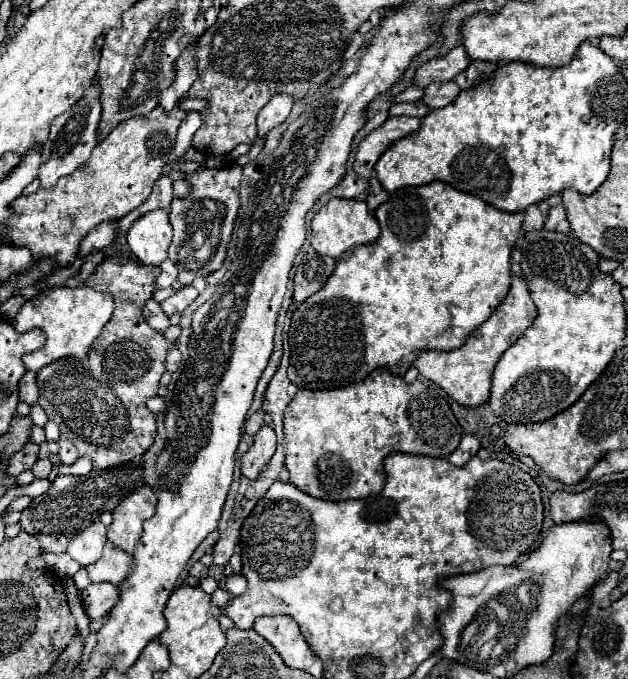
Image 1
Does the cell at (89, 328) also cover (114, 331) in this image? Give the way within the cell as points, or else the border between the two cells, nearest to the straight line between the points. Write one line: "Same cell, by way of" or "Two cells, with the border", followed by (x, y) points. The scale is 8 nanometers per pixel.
Two cells, with the border (88, 356), (90, 347), (101, 335), (106, 323), (111, 321), (115, 307), (114, 304)

